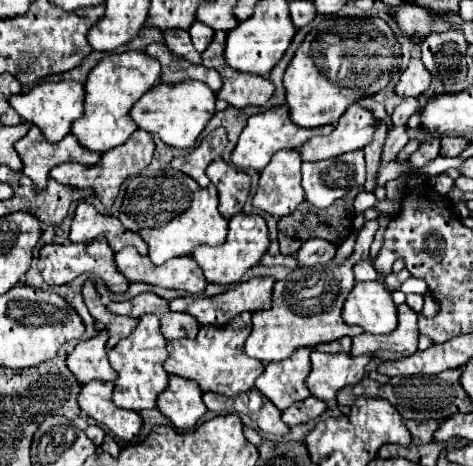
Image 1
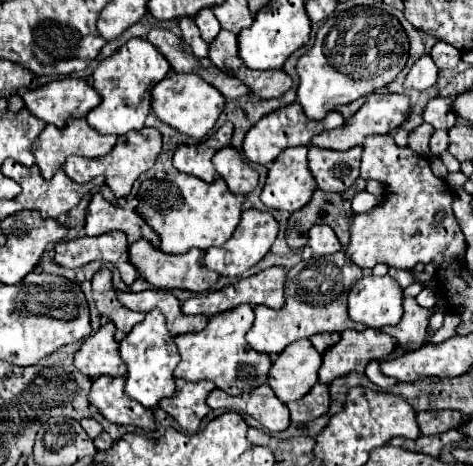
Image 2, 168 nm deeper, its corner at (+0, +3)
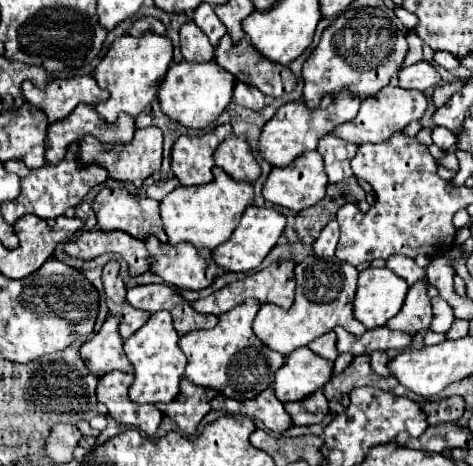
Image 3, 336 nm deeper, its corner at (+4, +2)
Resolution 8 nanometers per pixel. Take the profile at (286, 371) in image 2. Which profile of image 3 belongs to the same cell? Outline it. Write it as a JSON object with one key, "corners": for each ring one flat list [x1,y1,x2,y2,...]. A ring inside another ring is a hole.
{"corners":[[297,348,275,376,275,396,285,402,299,402,323,388,333,378,333,362,317,356,309,348]]}

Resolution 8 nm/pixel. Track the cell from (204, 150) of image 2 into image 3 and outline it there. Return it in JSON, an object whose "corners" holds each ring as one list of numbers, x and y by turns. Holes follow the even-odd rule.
{"corners":[[231,124,215,126,203,136,179,136,171,152,171,168,181,186,201,186,213,180,213,152,231,134]]}

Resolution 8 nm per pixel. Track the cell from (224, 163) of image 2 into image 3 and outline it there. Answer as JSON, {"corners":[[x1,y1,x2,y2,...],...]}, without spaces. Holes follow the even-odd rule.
{"corners":[[231,134,215,152,215,164,223,168,235,180,255,182,261,174,261,166,255,160,245,136]]}

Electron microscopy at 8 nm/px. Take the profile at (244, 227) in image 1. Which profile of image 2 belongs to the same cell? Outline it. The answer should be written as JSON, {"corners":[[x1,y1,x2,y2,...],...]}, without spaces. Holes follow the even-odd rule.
{"corners":[[247,209,247,211,243,211,241,221,239,221,237,229,233,231,233,237,225,245,211,247,209,251,205,251,203,263,205,263,205,267,209,267,211,271,217,271,219,275,239,277,269,253,269,249,277,237,277,231,279,231,279,225,271,213]]}

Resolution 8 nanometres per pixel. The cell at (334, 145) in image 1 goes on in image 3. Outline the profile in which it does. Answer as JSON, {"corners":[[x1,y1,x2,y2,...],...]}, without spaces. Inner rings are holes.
{"corners":[[385,86,381,92,365,98,361,102,359,114,351,122,345,122,345,124,337,126,333,134,343,138,343,140,347,140,347,142,355,142,355,144,383,142,389,136,401,132,409,122,421,118,425,110,427,110,427,98,425,98,423,92,419,92,419,90,403,90,399,86]]}

